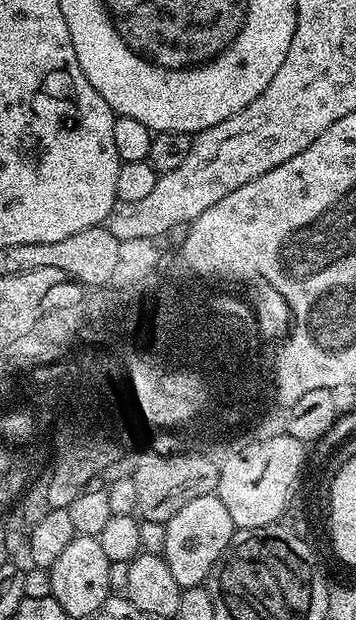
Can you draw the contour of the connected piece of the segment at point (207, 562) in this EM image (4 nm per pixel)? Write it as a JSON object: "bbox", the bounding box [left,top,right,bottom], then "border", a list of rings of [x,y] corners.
{"bbox":[162,494,237,588],"border":[[[216,494],[198,496],[198,500],[190,500],[183,508],[178,508],[166,528],[166,548],[162,557],[170,564],[170,572],[174,580],[178,580],[181,588],[185,586],[203,586],[208,581],[208,574],[214,564],[222,556],[222,552],[230,544],[237,528],[234,520],[230,520],[230,512],[226,512],[226,504]]]}

